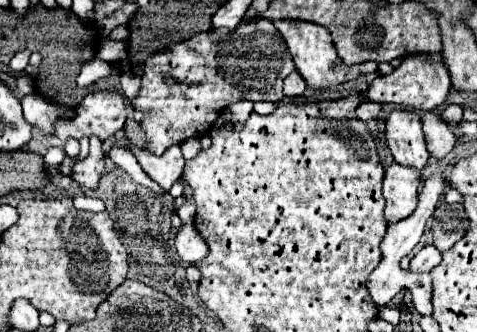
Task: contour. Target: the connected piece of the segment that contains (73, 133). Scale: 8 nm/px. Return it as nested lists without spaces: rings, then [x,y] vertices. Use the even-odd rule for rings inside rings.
[[[93,92],[81,100],[77,118],[71,122],[59,120],[55,130],[61,142],[67,142],[69,138],[81,140],[83,136],[97,136],[99,140],[107,140],[123,128],[126,118],[127,108],[121,96],[113,92]]]

